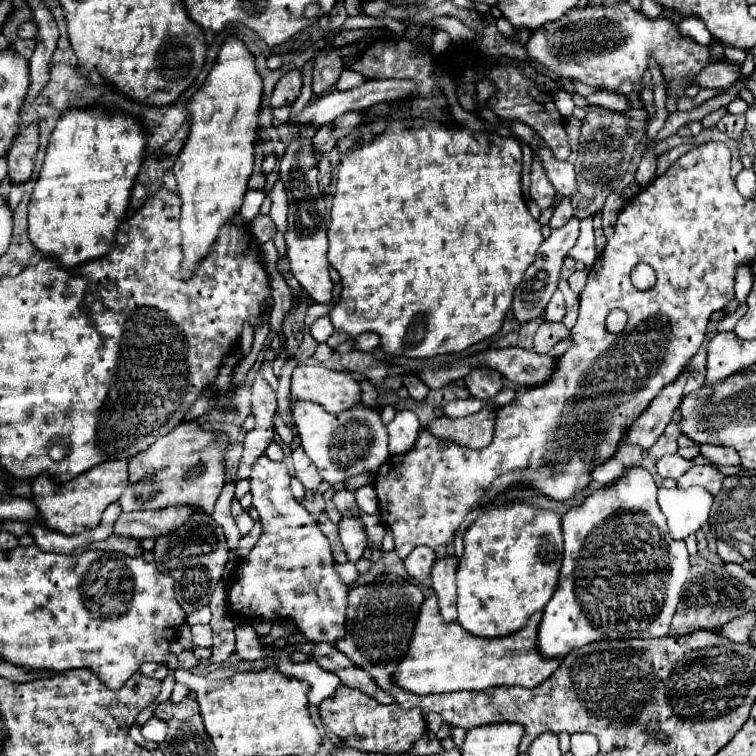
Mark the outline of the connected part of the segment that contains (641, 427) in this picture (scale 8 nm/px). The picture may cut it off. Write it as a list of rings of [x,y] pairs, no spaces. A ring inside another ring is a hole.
[[[683,372],[669,388],[663,388],[663,394],[659,394],[651,402],[649,410],[645,410],[645,414],[641,414],[629,428],[625,444],[639,444],[645,450],[653,446],[653,442],[663,434],[665,426],[671,422],[673,412],[679,408],[685,382],[687,372]]]

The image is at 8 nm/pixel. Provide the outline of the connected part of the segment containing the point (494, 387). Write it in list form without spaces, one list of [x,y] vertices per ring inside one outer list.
[[[477,368],[465,376],[465,384],[475,398],[491,398],[503,388],[503,376],[497,370]]]

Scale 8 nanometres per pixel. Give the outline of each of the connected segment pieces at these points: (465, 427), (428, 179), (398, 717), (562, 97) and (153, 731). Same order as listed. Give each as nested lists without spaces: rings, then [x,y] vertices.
[[[487,406],[477,414],[465,418],[437,418],[429,422],[429,430],[437,438],[451,438],[459,446],[465,448],[485,448],[493,440],[493,424],[495,424],[495,408]]]
[[[393,122],[389,130],[377,136],[367,146],[351,148],[343,154],[339,164],[339,176],[335,186],[335,198],[331,208],[329,224],[329,264],[341,274],[341,300],[331,310],[331,320],[335,330],[347,332],[351,338],[363,332],[375,332],[379,336],[379,348],[389,356],[407,356],[407,358],[433,358],[439,354],[455,354],[465,348],[497,334],[501,330],[503,318],[511,308],[511,298],[515,286],[521,282],[525,270],[533,262],[537,248],[543,242],[541,224],[533,220],[529,208],[521,194],[521,146],[515,138],[501,138],[489,132],[475,132],[467,126],[445,128],[441,122]]]
[[[341,686],[337,694],[325,700],[319,706],[319,714],[323,724],[339,736],[349,748],[357,748],[363,752],[381,752],[381,754],[405,754],[409,752],[411,744],[425,734],[425,720],[419,708],[403,710],[397,704],[383,706],[375,702],[371,696],[363,694],[361,690]]]
[[[565,91],[557,92],[554,96],[554,102],[563,117],[572,115],[574,103],[569,93]]]
[[[151,718],[147,720],[143,726],[141,726],[141,734],[145,740],[151,740],[151,742],[163,742],[165,740],[165,734],[167,734],[167,726],[161,718]]]

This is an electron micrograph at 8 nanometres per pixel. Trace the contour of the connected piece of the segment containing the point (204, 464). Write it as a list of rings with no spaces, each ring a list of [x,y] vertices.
[[[181,422],[167,436],[153,442],[149,450],[129,458],[129,486],[119,498],[123,512],[197,504],[205,514],[213,514],[213,506],[225,484],[225,444],[227,436],[213,436],[201,430],[197,422]]]

